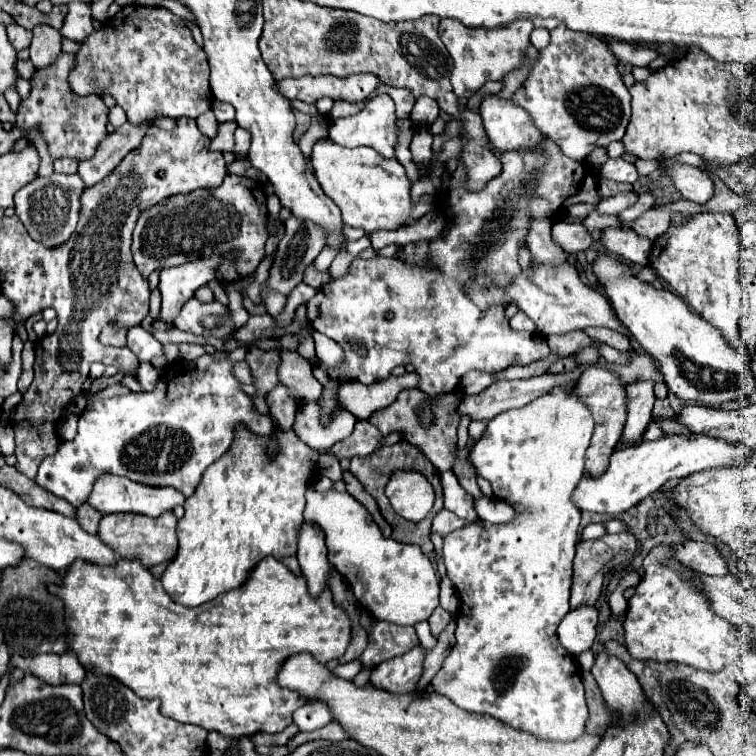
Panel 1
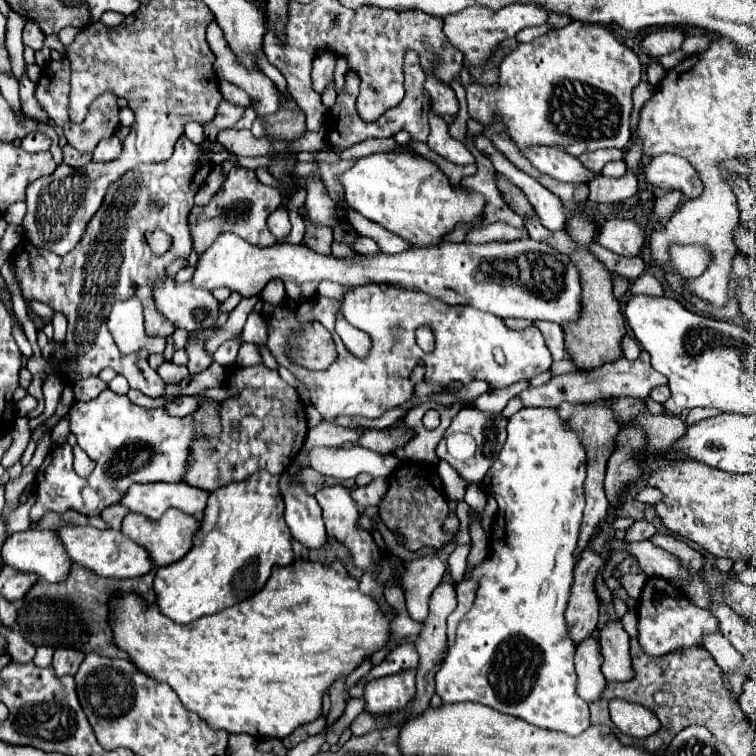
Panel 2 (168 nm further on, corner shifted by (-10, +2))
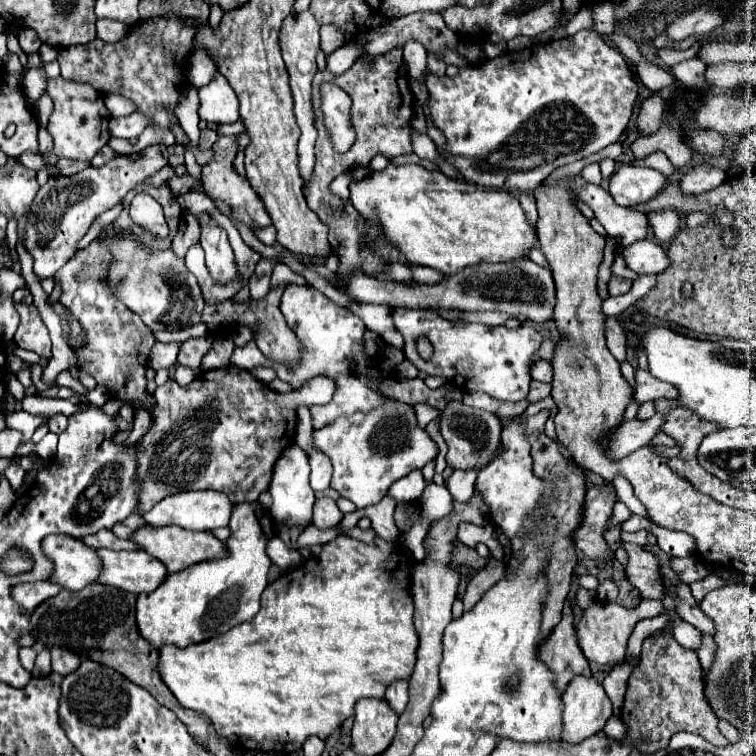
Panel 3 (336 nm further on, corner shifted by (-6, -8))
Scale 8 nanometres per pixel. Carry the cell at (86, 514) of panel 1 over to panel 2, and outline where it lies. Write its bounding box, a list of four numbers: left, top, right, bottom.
[101,505,129,529]

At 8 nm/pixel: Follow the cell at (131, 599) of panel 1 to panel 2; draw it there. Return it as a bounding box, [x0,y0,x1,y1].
[111,561,395,739]

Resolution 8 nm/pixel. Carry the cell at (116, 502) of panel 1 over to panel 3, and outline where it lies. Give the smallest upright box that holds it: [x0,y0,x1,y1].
[141,491,233,531]

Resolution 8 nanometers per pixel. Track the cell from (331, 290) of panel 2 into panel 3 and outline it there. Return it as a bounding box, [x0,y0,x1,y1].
[347,303,403,347]

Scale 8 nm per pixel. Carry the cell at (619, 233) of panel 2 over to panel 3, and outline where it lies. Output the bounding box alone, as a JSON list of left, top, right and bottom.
[621,239,669,275]

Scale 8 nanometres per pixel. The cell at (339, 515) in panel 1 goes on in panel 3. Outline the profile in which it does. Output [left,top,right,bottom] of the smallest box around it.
[313,497,343,529]

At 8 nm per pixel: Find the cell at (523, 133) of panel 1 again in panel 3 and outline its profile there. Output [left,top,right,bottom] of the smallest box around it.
[571,175,647,247]

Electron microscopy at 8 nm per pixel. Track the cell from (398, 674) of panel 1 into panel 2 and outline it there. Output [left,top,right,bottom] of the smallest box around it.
[365,671,415,717]

